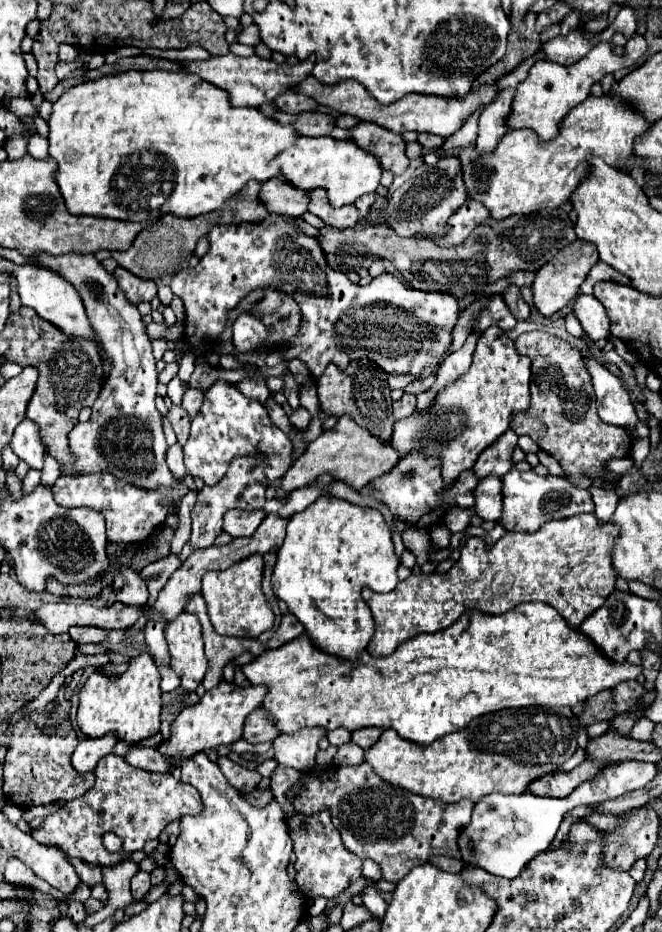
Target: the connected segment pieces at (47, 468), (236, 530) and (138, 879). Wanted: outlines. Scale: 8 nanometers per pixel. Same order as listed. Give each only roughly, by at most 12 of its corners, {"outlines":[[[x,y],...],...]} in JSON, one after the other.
{"outlines":[[[50,455],[44,457],[42,485],[52,487],[60,477],[60,465]],[[230,509],[224,531],[230,537],[248,537],[262,523],[264,511]],[[150,873],[132,877],[132,897],[142,899],[150,891]]]}

